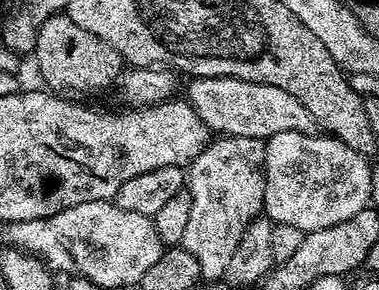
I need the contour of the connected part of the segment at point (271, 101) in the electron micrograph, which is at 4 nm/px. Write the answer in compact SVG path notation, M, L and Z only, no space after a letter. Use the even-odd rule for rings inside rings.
M196 77L188 82L185 100L214 134L266 142L268 137L281 131L316 132L315 120L305 103L289 95L289 91L281 91L281 87L242 81L236 77Z

